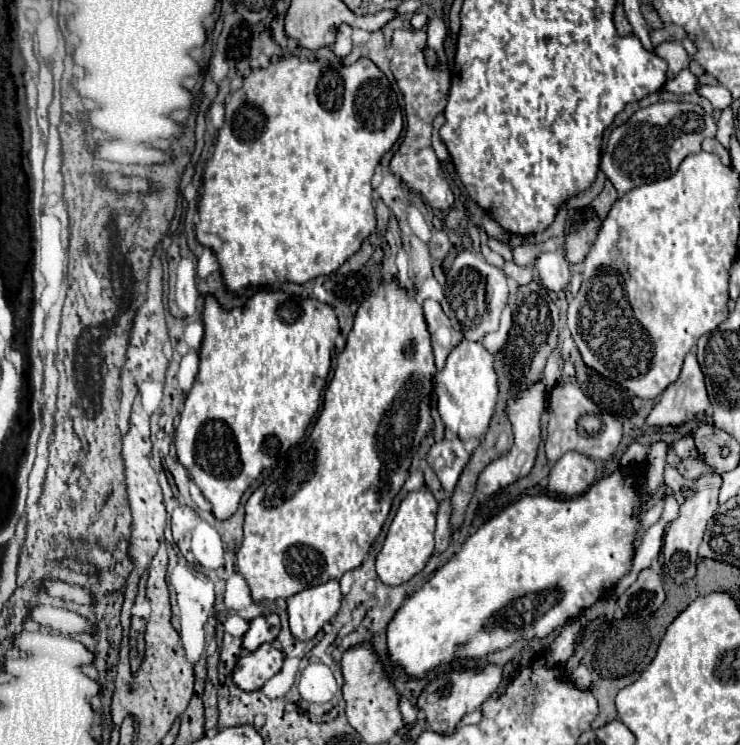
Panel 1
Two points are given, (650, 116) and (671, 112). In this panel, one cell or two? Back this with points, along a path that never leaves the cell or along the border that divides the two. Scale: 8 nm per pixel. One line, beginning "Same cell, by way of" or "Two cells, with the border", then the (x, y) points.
Same cell, by way of (660, 107)

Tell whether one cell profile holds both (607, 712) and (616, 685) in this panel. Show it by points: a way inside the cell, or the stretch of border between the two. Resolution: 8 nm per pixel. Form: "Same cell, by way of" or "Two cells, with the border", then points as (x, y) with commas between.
Same cell, by way of (609, 703)

